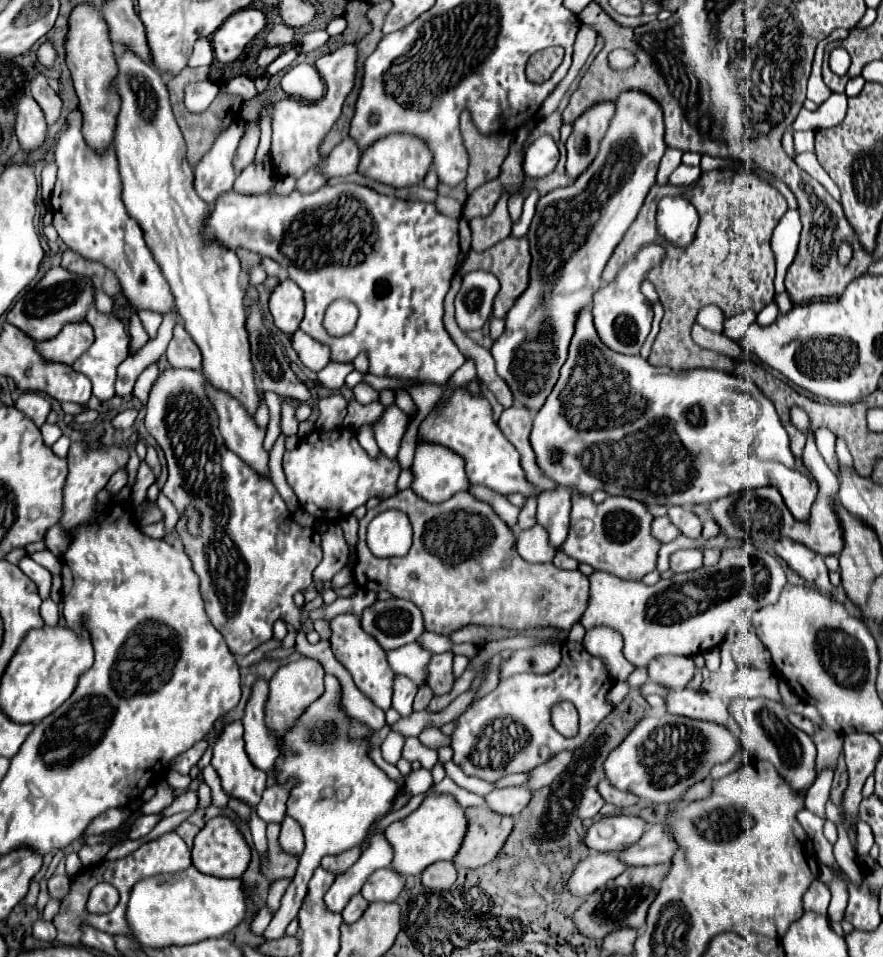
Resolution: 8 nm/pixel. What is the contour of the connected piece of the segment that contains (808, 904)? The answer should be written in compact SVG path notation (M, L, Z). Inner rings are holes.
M817 878L811 884L811 888L805 892L805 896L803 896L803 908L805 910L815 910L819 914L825 914L827 906L829 906L829 900L831 900L829 888Z

